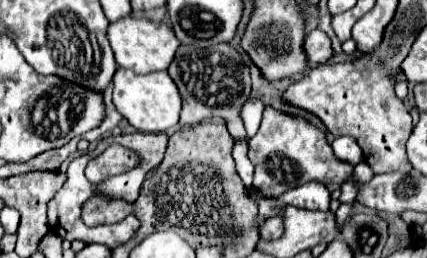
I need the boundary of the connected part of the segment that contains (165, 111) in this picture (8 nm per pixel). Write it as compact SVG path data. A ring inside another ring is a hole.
M118 68L114 74L114 96L112 102L116 110L140 132L166 132L178 124L180 114L180 94L168 72L152 72L152 74L134 74L132 70Z

